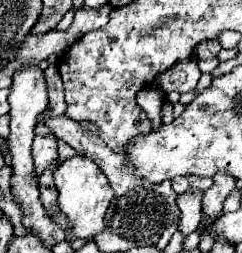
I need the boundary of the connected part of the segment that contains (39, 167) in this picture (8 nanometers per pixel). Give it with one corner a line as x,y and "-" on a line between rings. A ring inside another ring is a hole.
35,135
33,141
35,173
41,175
53,161
57,161
57,139
53,135

